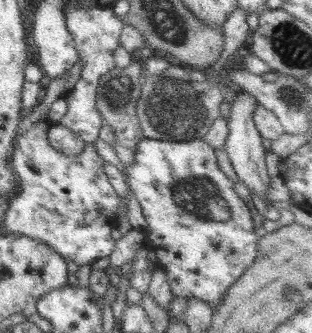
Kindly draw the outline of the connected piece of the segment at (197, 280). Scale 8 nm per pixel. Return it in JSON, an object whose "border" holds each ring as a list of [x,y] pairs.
{"border":[[[144,137],[134,150],[135,159],[133,163],[125,164],[125,171],[147,221],[145,248],[155,251],[156,259],[166,270],[166,280],[175,298],[199,298],[215,310],[227,290],[257,258],[261,232],[253,227],[247,204],[239,198],[233,189],[234,183],[217,165],[214,147],[203,138],[172,142]]]}

